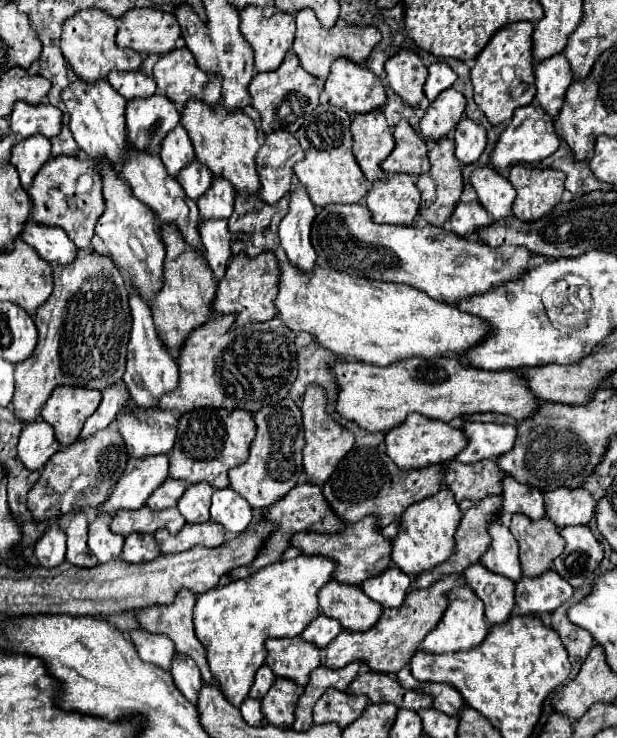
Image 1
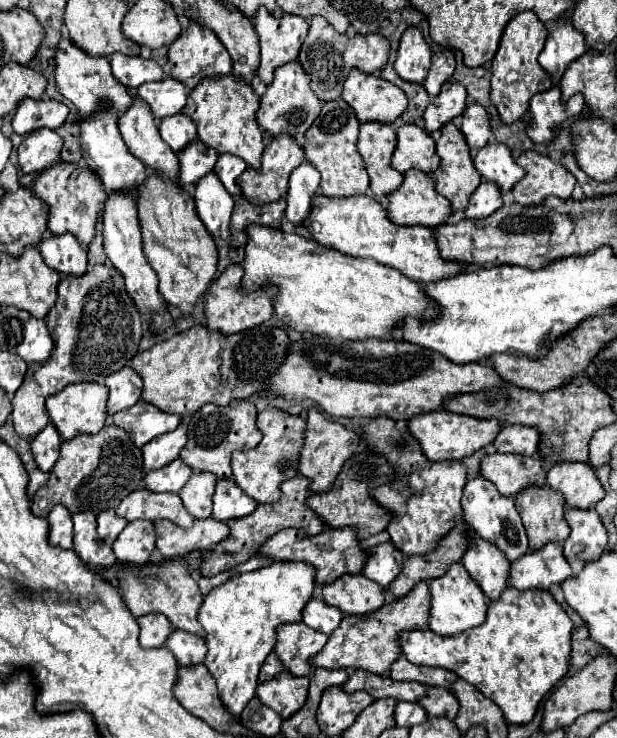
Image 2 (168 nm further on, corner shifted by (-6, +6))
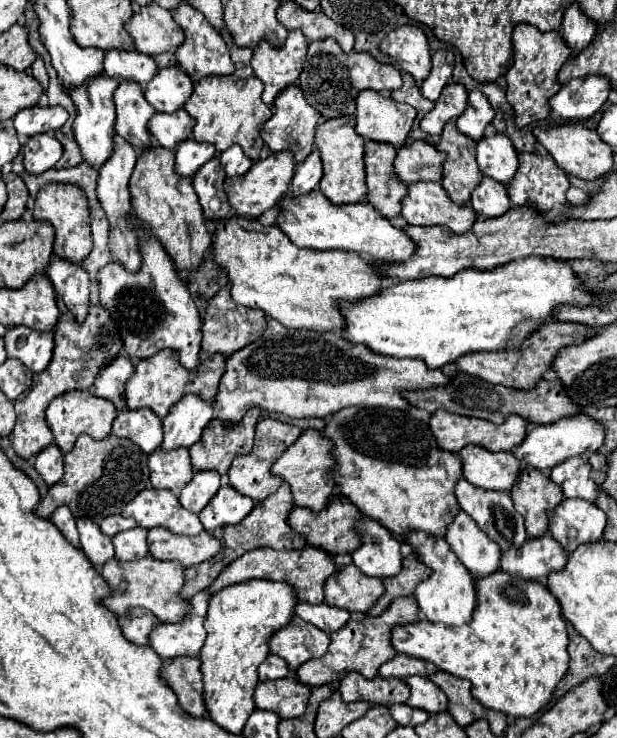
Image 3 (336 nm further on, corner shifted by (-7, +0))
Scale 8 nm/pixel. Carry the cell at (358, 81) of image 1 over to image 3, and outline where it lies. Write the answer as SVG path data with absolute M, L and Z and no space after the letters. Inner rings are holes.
M361 91L361 95L355 99L355 105L355 131L361 137L391 143L393 147L401 147L407 141L407 133L417 115L411 105L399 103L377 91Z

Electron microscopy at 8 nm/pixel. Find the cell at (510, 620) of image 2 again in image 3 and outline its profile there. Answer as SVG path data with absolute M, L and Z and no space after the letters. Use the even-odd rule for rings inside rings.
M503 571L477 581L477 607L473 611L471 623L463 627L443 627L429 621L407 623L393 629L391 641L399 653L435 663L441 671L469 679L473 683L471 693L475 699L479 699L485 707L501 711L513 719L537 715L551 701L557 683L569 669L569 637L557 599L545 585L525 583L521 579L513 579L511 575L505 575Z

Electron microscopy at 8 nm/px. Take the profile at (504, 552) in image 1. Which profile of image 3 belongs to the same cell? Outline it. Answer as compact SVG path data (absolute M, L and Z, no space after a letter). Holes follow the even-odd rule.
M459 481L455 487L455 495L459 499L461 509L473 517L473 521L481 527L481 531L485 531L489 535L489 539L493 539L503 551L507 551L509 547L521 547L527 541L527 533L523 527L523 517L515 511L511 495L509 493L501 493L501 491L483 491L475 485L471 485L469 481Z

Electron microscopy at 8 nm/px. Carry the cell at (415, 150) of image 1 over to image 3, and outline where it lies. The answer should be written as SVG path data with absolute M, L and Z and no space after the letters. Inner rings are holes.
M409 141L397 149L395 173L403 183L441 181L445 155L427 141Z

